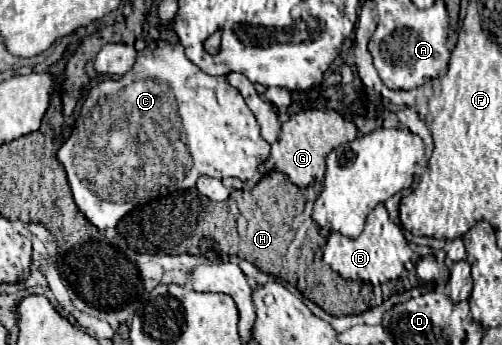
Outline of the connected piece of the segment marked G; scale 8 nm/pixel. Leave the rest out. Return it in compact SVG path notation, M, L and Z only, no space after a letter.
M302 110L282 124L278 140L272 144L270 158L264 162L264 172L278 170L286 174L296 186L308 186L324 176L326 156L330 150L356 138L356 126L344 120L334 110Z

